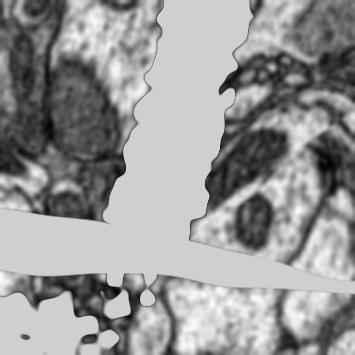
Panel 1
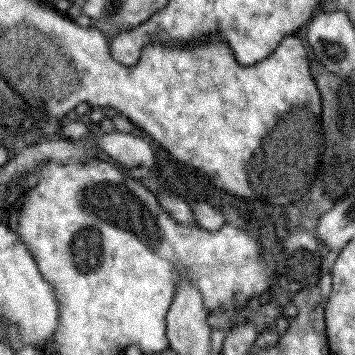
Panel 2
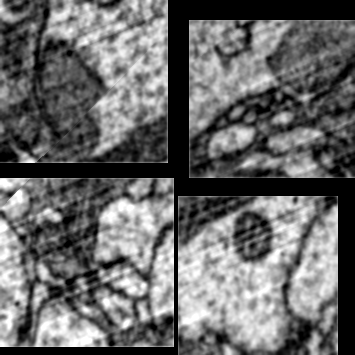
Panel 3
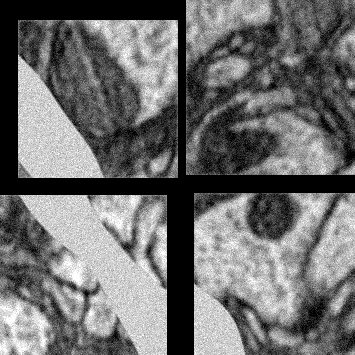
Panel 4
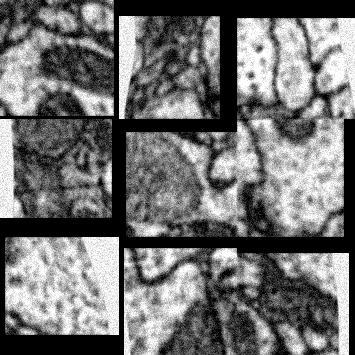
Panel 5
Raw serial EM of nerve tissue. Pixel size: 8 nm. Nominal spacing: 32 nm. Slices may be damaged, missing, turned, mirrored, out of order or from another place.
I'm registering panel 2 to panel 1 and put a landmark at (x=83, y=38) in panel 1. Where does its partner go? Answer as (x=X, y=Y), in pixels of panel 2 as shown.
(x=285, y=90)

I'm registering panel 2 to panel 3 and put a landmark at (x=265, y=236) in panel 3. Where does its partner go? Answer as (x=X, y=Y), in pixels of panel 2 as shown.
(x=73, y=251)

